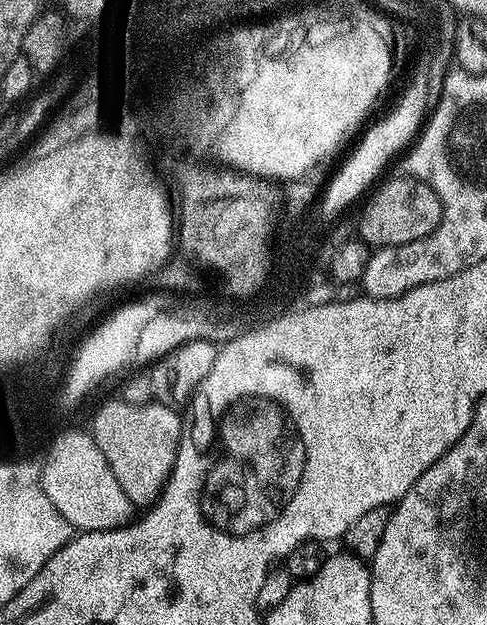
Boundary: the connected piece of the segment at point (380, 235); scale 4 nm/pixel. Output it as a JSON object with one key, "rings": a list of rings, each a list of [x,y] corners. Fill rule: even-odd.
{"rings":[[[408,175],[395,177],[379,187],[380,185],[369,195],[369,206],[361,228],[363,239],[372,248],[391,248],[419,241],[428,237],[440,225],[443,218],[443,201],[426,180]]]}

